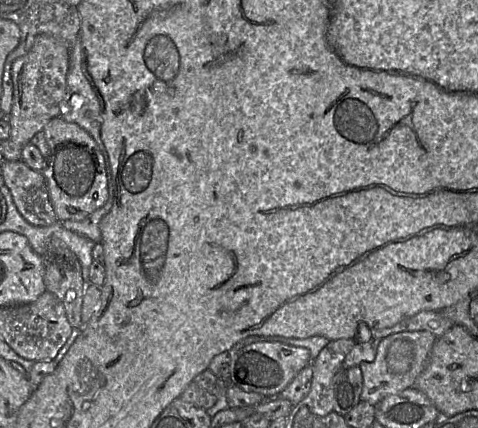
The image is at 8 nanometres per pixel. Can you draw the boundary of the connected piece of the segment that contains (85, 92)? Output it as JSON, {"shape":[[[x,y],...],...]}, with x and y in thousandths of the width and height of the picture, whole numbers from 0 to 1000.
{"shape":[[[163,86],[146,121],[140,224],[128,241],[126,273],[140,285],[165,292],[192,318],[213,357],[218,386],[224,393],[228,367],[211,327],[211,250],[197,210],[169,164],[169,117]]]}

